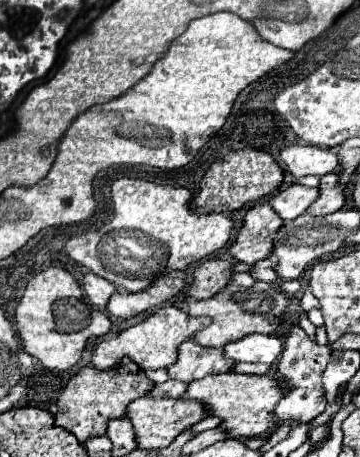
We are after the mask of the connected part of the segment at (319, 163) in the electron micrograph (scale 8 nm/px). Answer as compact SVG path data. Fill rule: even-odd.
M292 144L282 150L280 158L294 178L302 178L310 174L326 176L330 172L336 172L340 166L340 160L334 152L318 148L318 146Z

